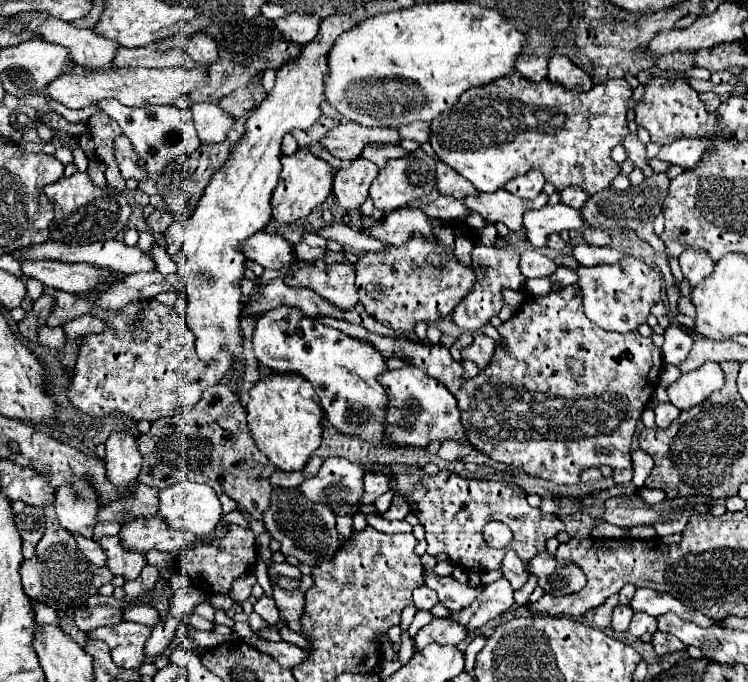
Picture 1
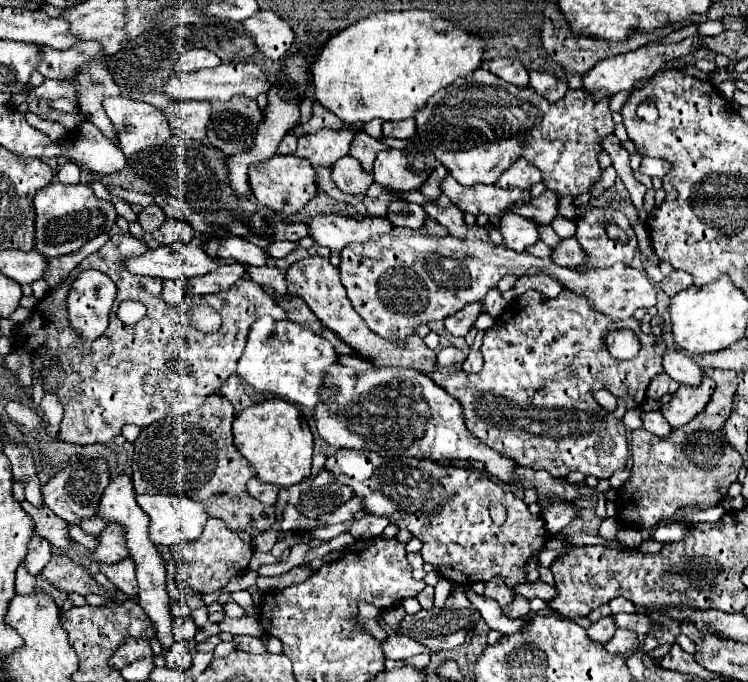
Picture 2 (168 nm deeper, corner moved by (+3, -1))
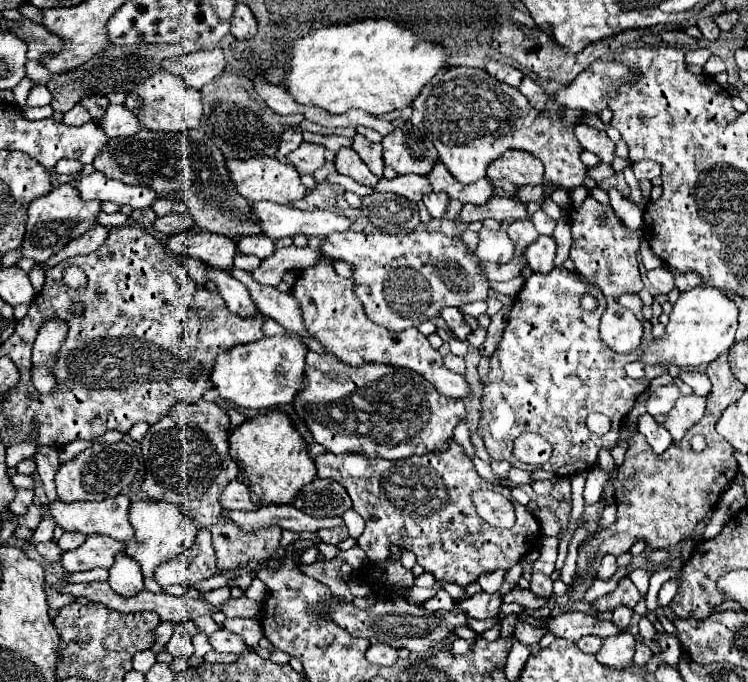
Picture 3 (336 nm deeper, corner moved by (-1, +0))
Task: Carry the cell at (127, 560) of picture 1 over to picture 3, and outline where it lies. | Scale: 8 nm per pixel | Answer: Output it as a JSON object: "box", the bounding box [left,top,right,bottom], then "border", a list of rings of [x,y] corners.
{"box":[108,552,144,596],"border":[[[118,552],[114,558],[112,568],[108,570],[108,584],[112,586],[112,590],[120,596],[134,596],[140,590],[144,590],[144,582],[142,582],[142,572],[140,572],[140,564],[132,562],[132,558],[128,558],[124,552]]]}

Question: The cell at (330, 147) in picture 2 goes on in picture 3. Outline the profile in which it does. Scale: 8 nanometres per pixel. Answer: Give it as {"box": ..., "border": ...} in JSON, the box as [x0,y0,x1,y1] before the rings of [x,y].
{"box":[286,142,326,174],"border":[[[304,142],[304,144],[298,146],[292,154],[288,154],[286,160],[288,160],[300,174],[314,174],[314,172],[316,172],[318,168],[322,168],[322,164],[326,162],[324,150],[326,150],[324,146]]]}

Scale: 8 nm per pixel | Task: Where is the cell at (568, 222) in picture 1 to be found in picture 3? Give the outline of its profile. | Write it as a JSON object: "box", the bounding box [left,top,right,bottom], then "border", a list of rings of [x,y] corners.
{"box":[474,228,514,264],"border":[[[482,228],[478,232],[478,246],[474,250],[474,254],[480,258],[480,262],[494,262],[494,264],[508,264],[512,260],[512,252],[514,252],[514,244],[508,238],[506,232],[492,232]]]}

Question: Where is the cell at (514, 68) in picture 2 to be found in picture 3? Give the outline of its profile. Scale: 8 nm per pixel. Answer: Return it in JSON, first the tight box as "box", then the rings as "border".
{"box":[486,60,522,88],"border":[[[490,60],[490,62],[486,64],[486,72],[488,72],[490,76],[494,76],[496,80],[500,80],[500,82],[504,82],[504,84],[508,84],[508,86],[514,86],[514,88],[520,84],[520,78],[522,78],[520,70],[516,70],[516,68],[510,66],[510,64],[504,64],[504,62],[500,62],[500,60]]]}

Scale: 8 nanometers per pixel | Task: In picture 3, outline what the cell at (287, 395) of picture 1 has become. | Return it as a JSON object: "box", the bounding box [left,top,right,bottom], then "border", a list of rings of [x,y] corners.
{"box":[228,410,316,506],"border":[[[278,410],[250,418],[234,428],[228,454],[240,466],[238,480],[250,486],[248,490],[254,506],[292,504],[300,488],[316,478],[316,466],[308,456],[306,442],[294,430],[292,420]]]}

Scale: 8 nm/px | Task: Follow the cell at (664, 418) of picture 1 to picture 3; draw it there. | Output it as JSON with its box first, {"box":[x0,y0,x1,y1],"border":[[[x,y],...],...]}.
{"box":[638,414,672,454],"border":[[[642,414],[638,418],[638,432],[646,438],[646,442],[652,446],[654,454],[662,454],[668,450],[668,446],[672,444],[672,436],[668,434],[668,430],[664,430],[664,426],[656,424],[654,418],[650,414]]]}

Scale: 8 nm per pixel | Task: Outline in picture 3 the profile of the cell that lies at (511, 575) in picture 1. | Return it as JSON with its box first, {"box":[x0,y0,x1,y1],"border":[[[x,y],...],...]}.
{"box":[460,592,502,620],"border":[[[480,592],[480,594],[474,594],[472,598],[462,600],[462,602],[460,602],[460,608],[466,612],[468,618],[486,620],[486,618],[496,618],[496,616],[498,616],[500,604],[502,604],[500,594]]]}

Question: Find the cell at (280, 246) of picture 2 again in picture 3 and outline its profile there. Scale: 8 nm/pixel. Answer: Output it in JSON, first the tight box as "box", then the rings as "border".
{"box":[236,236,276,258],"border":[[[242,236],[242,238],[236,238],[236,248],[238,252],[242,254],[256,254],[260,258],[268,258],[268,254],[272,254],[276,248],[274,248],[274,242],[270,238],[264,238],[264,236]]]}

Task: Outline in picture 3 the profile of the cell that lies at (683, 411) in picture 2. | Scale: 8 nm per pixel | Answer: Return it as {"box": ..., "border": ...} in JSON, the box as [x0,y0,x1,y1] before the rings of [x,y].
{"box":[654,394,706,442],"border":[[[694,394],[680,396],[676,400],[676,406],[668,414],[656,416],[654,420],[670,432],[674,442],[680,442],[686,430],[698,424],[700,418],[704,416],[704,402],[706,402],[706,396],[694,396]]]}

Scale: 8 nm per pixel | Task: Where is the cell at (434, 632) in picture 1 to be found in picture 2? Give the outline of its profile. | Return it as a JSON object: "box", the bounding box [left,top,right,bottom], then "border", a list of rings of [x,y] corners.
{"box":[382,635,432,661],"border":[[[392,635],[388,637],[388,641],[382,645],[382,651],[388,659],[398,659],[398,661],[406,661],[414,655],[420,653],[432,653],[430,647],[426,647],[424,643],[418,643],[416,639],[408,637],[408,635]]]}

